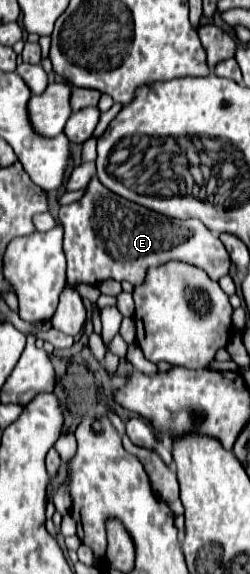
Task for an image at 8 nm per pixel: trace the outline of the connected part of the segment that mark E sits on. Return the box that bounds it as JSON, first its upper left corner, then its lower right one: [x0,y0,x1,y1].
[51,177,231,335]

